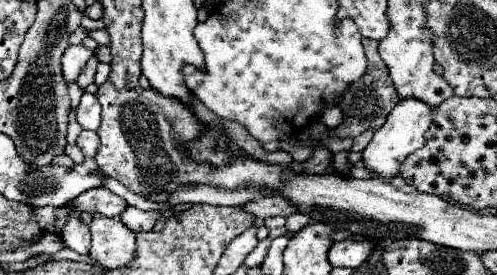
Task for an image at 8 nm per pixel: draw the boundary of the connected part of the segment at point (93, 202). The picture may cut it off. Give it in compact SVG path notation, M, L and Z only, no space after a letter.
M92 188L92 190L86 190L84 194L76 196L72 200L72 206L78 212L96 210L98 214L104 214L104 216L120 216L128 204L124 198L110 192L108 188Z

